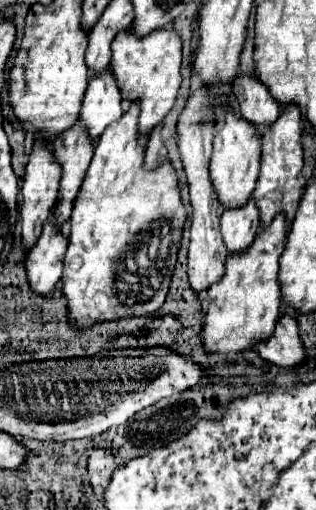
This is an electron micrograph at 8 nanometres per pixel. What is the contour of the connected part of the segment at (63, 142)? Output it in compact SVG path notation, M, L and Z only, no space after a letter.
M76 121L66 133L60 133L58 137L54 137L52 149L56 153L56 159L62 163L56 217L58 217L58 223L64 223L70 219L74 199L78 195L80 183L84 181L84 173L90 165L94 141L86 137L86 129L82 129L82 121Z

